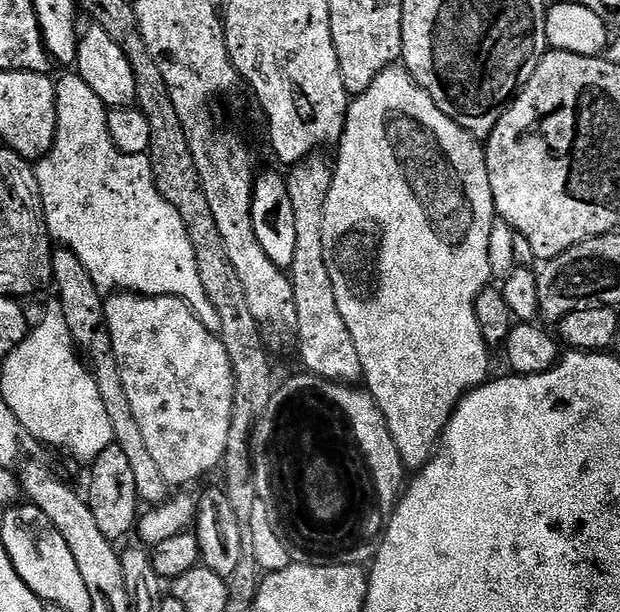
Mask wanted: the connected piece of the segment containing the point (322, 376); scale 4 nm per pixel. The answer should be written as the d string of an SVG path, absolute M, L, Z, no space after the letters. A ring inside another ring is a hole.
M316 157L301 159L286 175L296 230L294 261L290 268L294 309L298 309L294 338L307 374L315 375L320 381L343 381L352 385L361 378L362 365L358 361L358 349L354 349L354 337L350 337L350 329L346 329L346 321L342 321L338 301L334 298L334 281L330 281L326 253L322 250L322 217L330 193L333 168L318 160Z

